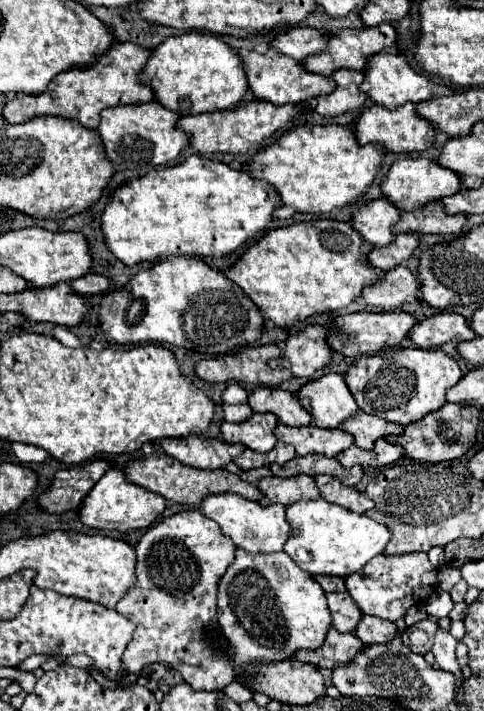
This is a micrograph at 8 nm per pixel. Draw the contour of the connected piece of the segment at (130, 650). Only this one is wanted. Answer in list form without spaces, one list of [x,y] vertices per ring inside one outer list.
[[[186,509],[152,525],[134,549],[138,557],[136,583],[116,605],[118,613],[128,617],[136,625],[134,637],[122,655],[122,665],[126,673],[138,673],[150,663],[164,661],[178,669],[190,687],[204,691],[222,691],[228,683],[234,681],[234,671],[228,663],[228,657],[216,653],[214,649],[222,635],[216,621],[216,591],[218,579],[222,579],[226,567],[230,565],[230,559],[234,559],[236,545],[226,539],[220,527],[214,521],[206,519],[198,509]]]

